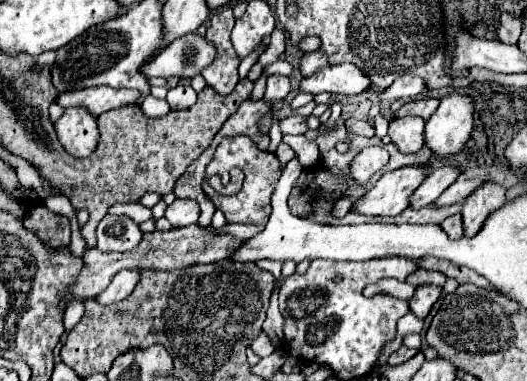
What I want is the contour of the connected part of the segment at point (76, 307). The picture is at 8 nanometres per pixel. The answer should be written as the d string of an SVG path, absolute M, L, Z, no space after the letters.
M75 299L75 301L69 303L69 307L67 307L67 311L65 311L65 329L67 329L67 331L71 331L71 329L75 327L75 323L83 317L83 311L85 311L83 301Z

